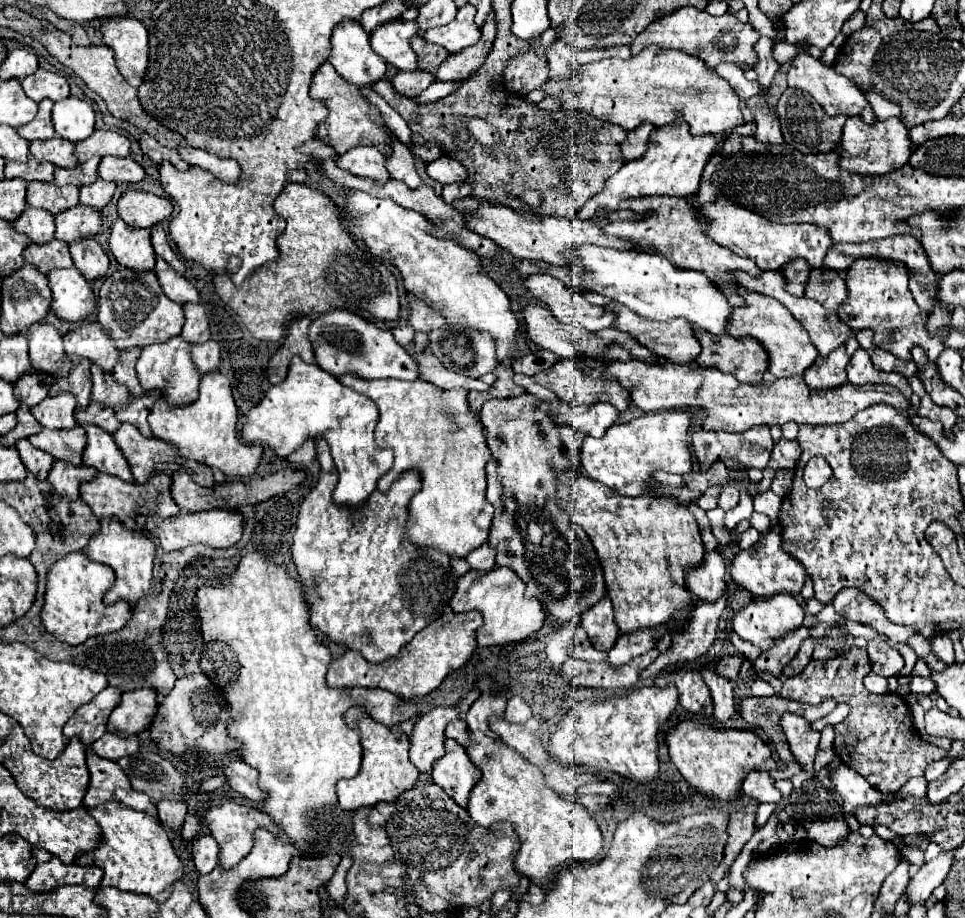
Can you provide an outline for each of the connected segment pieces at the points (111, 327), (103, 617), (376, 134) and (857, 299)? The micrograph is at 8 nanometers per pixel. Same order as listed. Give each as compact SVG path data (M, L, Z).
M120 267L108 279L104 279L98 295L98 323L110 337L114 337L116 349L126 351L132 347L146 347L156 341L168 341L170 337L180 335L184 325L182 307L166 299L154 273L134 273Z
M82 551L70 553L70 555L62 557L60 561L56 561L52 565L50 573L48 573L48 583L46 583L46 603L44 603L44 609L42 609L42 623L44 623L44 627L58 641L64 641L68 645L78 645L78 643L84 643L88 637L114 633L120 627L124 627L130 621L130 617L132 617L132 607L126 605L126 601L116 601L114 605L106 605L102 601L102 597L110 589L112 581L114 581L114 571L108 565L90 561Z
M324 61L314 73L312 83L310 83L310 97L320 99L328 107L328 117L326 117L326 121L322 121L322 125L318 125L316 137L322 139L326 145L334 147L336 153L342 155L348 149L358 147L358 145L374 145L384 155L392 153L390 141L394 139L394 133L386 129L378 107L368 103L360 95L358 87L346 83L328 61Z
M856 261L846 273L848 299L838 309L840 319L854 331L870 327L874 331L874 345L894 353L898 359L910 361L912 347L920 345L930 361L935 362L944 349L940 335L930 335L926 329L928 313L918 307L908 289L910 273L906 273L906 265L898 265L896 261Z

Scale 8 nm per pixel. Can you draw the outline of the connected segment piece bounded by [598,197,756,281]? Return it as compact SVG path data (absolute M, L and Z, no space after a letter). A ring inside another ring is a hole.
M638 197L634 201L626 201L626 209L636 211L636 213L650 213L650 217L646 221L614 221L614 223L606 223L602 221L602 217L598 219L600 229L604 229L606 235L616 235L620 239L630 239L630 243L634 243L634 247L638 247L640 251L648 251L648 253L658 253L670 261L674 261L678 267L684 269L694 269L704 273L706 277L710 277L710 281L714 281L714 273L720 273L724 277L724 271L732 271L732 269L744 269L748 273L756 273L756 265L750 259L742 259L736 253L732 253L730 249L714 243L712 239L708 239L702 229L698 227L698 215L692 211L692 207L686 205L686 199L672 199L672 197Z

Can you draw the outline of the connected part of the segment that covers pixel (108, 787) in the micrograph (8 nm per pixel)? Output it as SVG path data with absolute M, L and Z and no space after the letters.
M90 747L86 751L86 757L90 769L90 785L82 803L86 809L92 809L106 801L118 801L122 805L128 805L130 809L146 811L156 817L156 807L152 805L150 797L132 789L130 779L126 777L126 773L122 773L122 767L116 765L116 761L98 757Z

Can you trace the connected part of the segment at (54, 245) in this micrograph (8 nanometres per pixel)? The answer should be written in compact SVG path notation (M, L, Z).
M56 239L46 245L32 243L24 251L24 259L26 259L26 263L34 265L44 275L48 275L48 271L52 271L56 267L72 267L68 243L56 241Z

